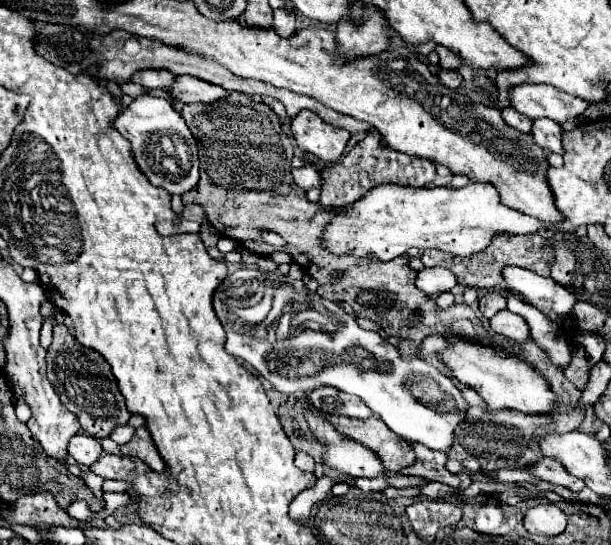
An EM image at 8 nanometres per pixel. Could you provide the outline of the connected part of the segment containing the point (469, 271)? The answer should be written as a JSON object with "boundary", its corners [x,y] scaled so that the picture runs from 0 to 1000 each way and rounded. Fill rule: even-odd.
{"boundary":[[[866,429],[866,433],[820,433],[807,440],[807,451],[797,459],[787,459],[787,466],[774,466],[768,473],[741,470],[735,462],[722,459],[696,459],[689,466],[689,477],[696,488],[725,488],[735,492],[745,506],[748,517],[758,525],[774,525],[774,528],[827,528],[820,517],[820,492],[823,488],[853,488],[863,495],[872,495],[885,506],[899,506],[899,473],[892,473],[892,437],[882,429]]]}

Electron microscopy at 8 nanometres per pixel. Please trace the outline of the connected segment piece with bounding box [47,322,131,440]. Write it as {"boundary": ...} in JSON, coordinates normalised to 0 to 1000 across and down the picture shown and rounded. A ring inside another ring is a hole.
{"boundary":[[[87,591],[87,628],[77,642],[77,686],[87,708],[93,712],[93,727],[103,745],[126,760],[136,789],[152,804],[178,804],[191,774],[185,767],[214,767],[214,756],[205,745],[205,730],[191,712],[191,697],[185,694],[178,664],[149,639],[133,635],[106,594]]]}

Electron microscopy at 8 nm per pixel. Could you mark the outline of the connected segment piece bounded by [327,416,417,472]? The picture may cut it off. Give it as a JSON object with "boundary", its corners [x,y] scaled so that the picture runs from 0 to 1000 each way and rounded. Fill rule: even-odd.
{"boundary":[[[535,763],[535,767],[565,800],[617,829],[620,840],[627,844],[627,855],[637,866],[656,866],[660,859],[676,855],[682,844],[676,818],[666,807],[643,796],[637,782],[630,782],[630,774],[624,774],[624,767],[617,763],[607,763],[601,771],[584,771],[584,767],[568,767],[568,763]]]}

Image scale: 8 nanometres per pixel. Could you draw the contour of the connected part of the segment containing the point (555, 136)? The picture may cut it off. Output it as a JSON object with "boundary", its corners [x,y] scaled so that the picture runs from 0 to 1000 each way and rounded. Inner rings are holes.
{"boundary":[[[872,220],[872,239],[869,250],[876,253],[876,261],[899,275],[899,279],[912,279],[921,283],[921,268],[918,268],[918,231],[905,220]]]}

